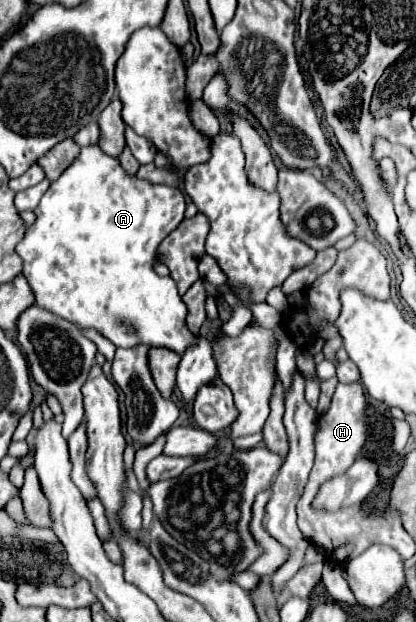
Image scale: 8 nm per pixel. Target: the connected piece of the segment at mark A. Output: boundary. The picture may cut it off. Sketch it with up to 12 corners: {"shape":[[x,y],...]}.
{"shape":[[96,144],[16,246],[36,304],[116,348],[196,342],[154,270],[178,188]]}

